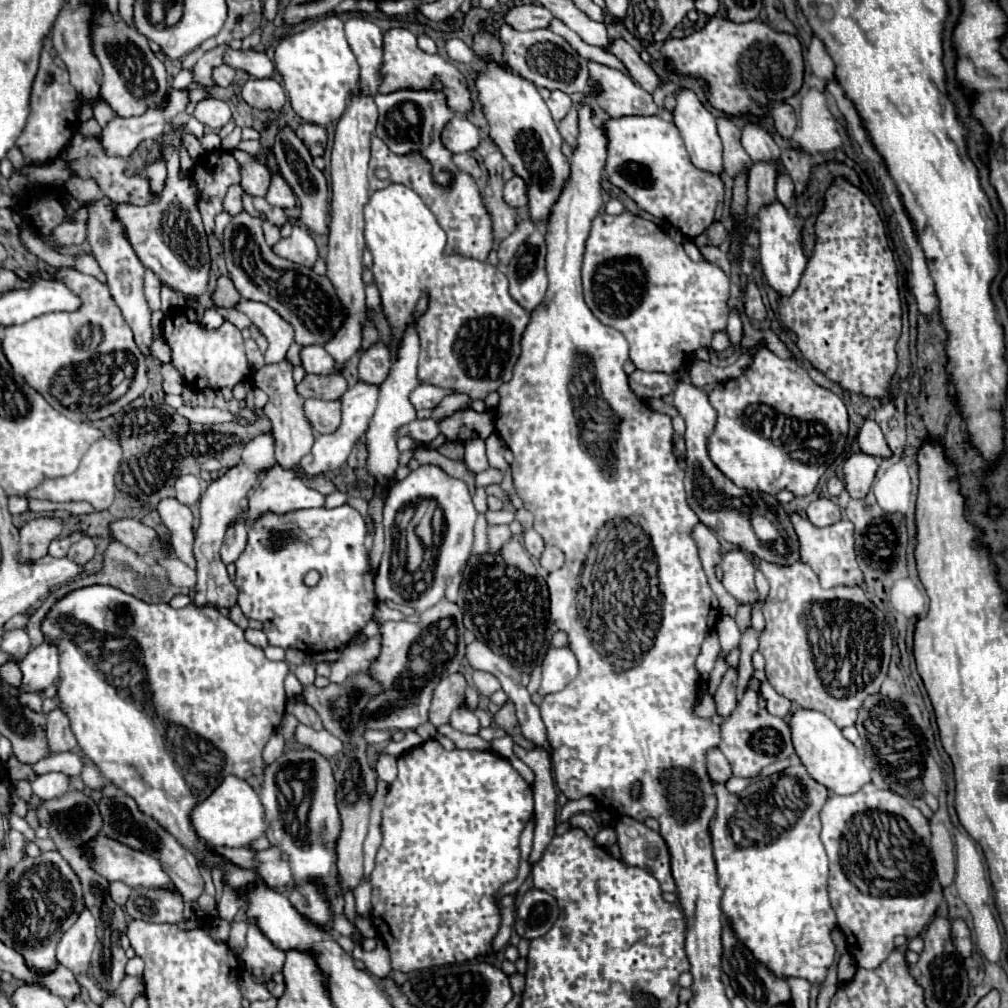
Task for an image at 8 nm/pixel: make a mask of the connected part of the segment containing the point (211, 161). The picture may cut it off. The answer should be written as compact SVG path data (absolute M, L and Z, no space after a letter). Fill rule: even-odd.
M227 150L205 154L195 162L193 180L199 188L199 212L207 234L215 228L215 214L223 212L223 198L231 184L239 184L239 164Z

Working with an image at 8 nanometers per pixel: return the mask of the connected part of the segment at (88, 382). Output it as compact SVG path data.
M61 268L57 278L81 296L83 306L71 314L55 312L21 326L7 326L5 356L13 370L61 414L73 420L107 418L145 392L147 360L105 284L73 268Z

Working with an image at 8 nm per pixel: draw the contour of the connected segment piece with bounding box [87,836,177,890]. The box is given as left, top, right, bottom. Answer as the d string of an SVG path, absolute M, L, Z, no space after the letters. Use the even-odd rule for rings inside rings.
M97 836L87 850L93 854L93 870L99 872L101 876L105 876L109 882L125 882L127 886L145 886L145 888L163 888L163 890L177 890L173 886L173 880L165 874L165 870L161 868L161 862L157 858L153 858L151 854L133 850L131 846L125 846L121 842L113 842L111 838L103 838Z

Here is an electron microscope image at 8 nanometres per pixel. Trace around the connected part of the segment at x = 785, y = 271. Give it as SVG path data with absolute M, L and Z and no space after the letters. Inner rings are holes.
M775 200L767 206L761 206L757 220L759 220L759 238L761 238L759 260L763 266L765 278L781 296L789 296L799 286L799 278L807 266L807 256L801 246L799 216L791 212L787 206L783 206L779 200Z

